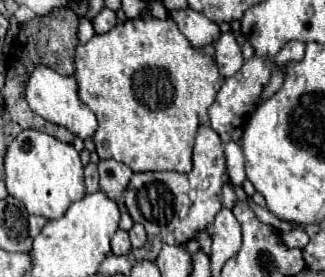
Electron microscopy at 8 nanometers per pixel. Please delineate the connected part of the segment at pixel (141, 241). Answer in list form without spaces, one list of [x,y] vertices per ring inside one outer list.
[[[135,223],[135,225],[133,225],[133,229],[129,231],[129,237],[131,237],[133,247],[143,247],[143,245],[145,245],[145,241],[147,241],[145,229],[143,229],[139,223]]]

